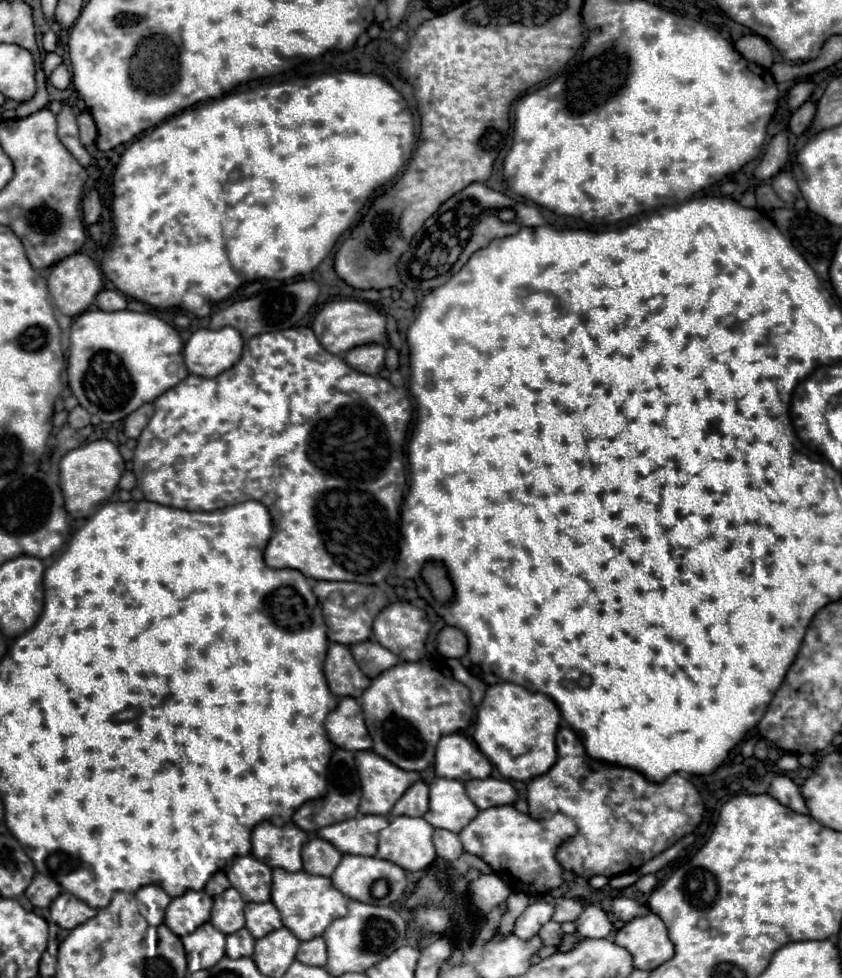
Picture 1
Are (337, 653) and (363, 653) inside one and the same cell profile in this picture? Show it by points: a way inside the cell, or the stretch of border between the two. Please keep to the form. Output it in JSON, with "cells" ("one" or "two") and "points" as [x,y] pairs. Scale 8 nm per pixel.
{"cells":"two","points":[[351,646],[351,652],[353,658],[356,660],[357,666],[360,667],[362,673],[364,673],[364,675],[367,675],[371,680]]}

